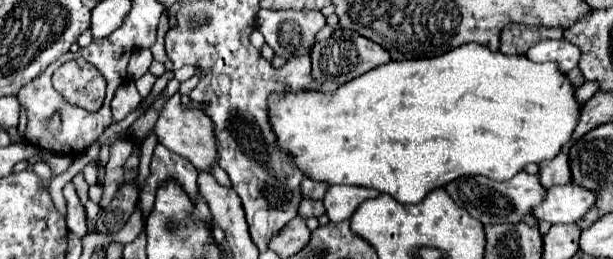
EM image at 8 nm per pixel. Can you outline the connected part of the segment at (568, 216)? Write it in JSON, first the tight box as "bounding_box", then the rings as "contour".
{"bounding_box":[532,183,596,223],"contour":[[[574,183],[552,187],[548,189],[544,203],[538,205],[532,215],[548,223],[576,223],[596,205],[596,199],[596,193]]]}

